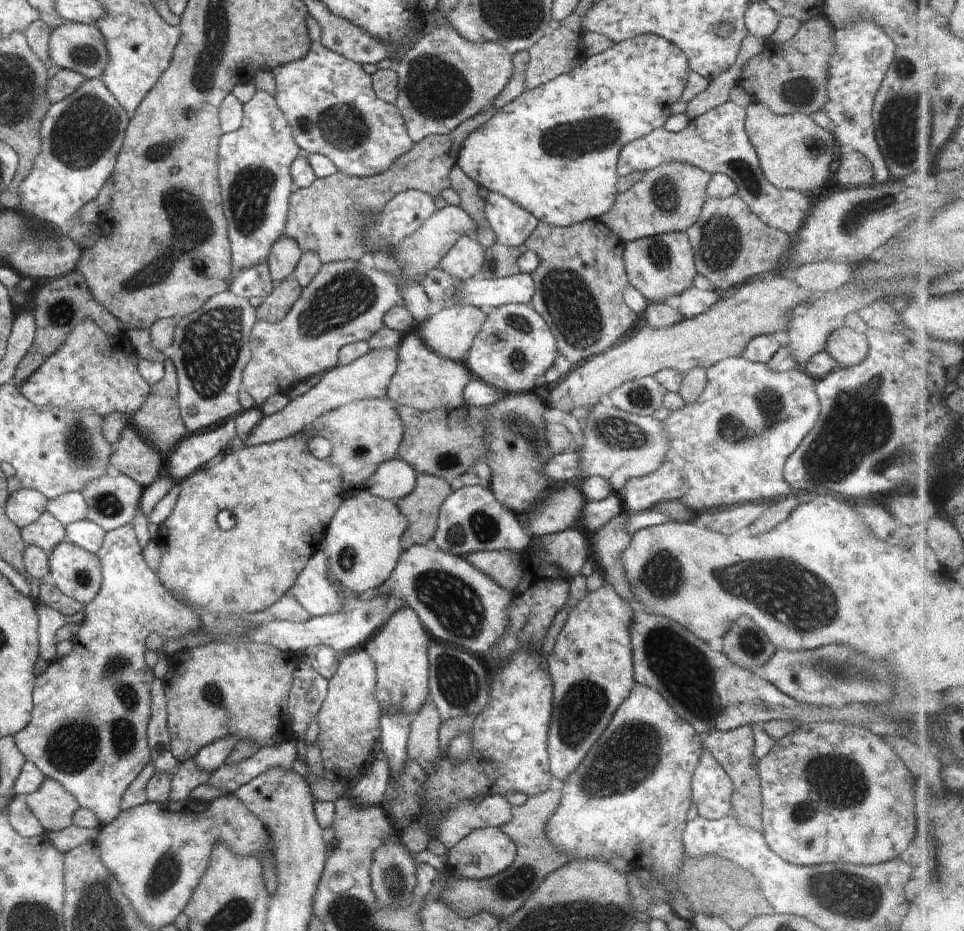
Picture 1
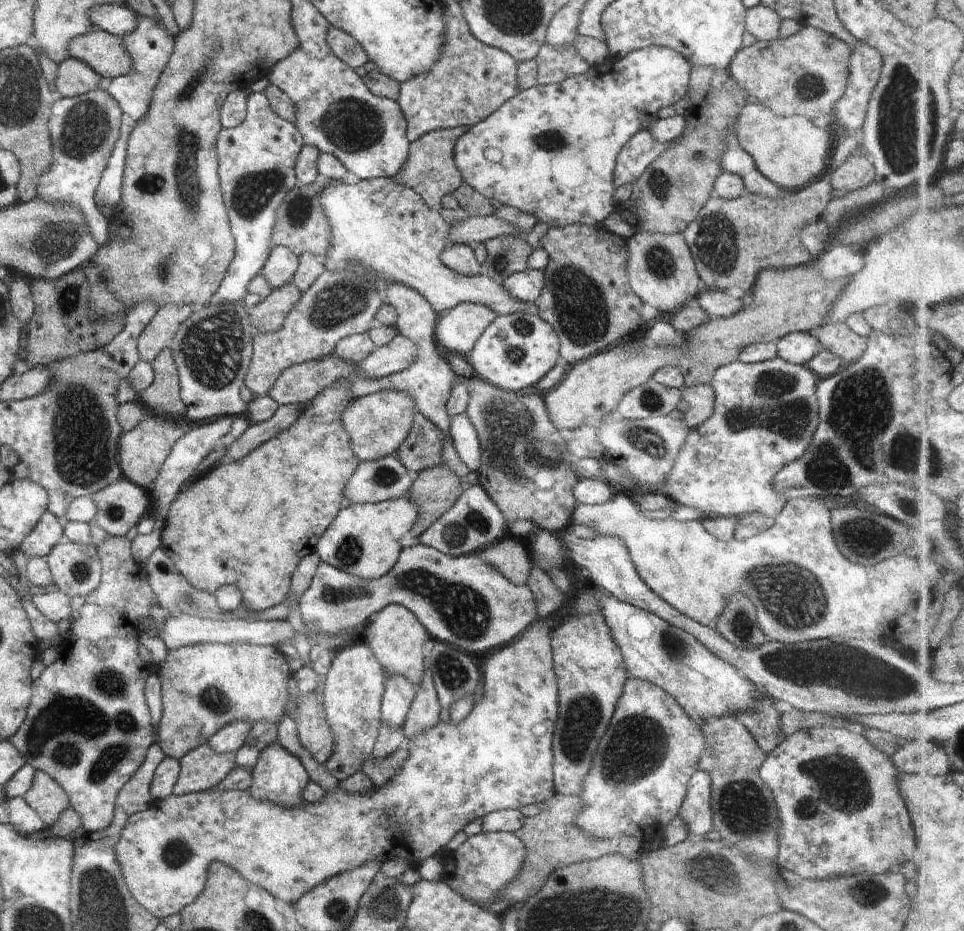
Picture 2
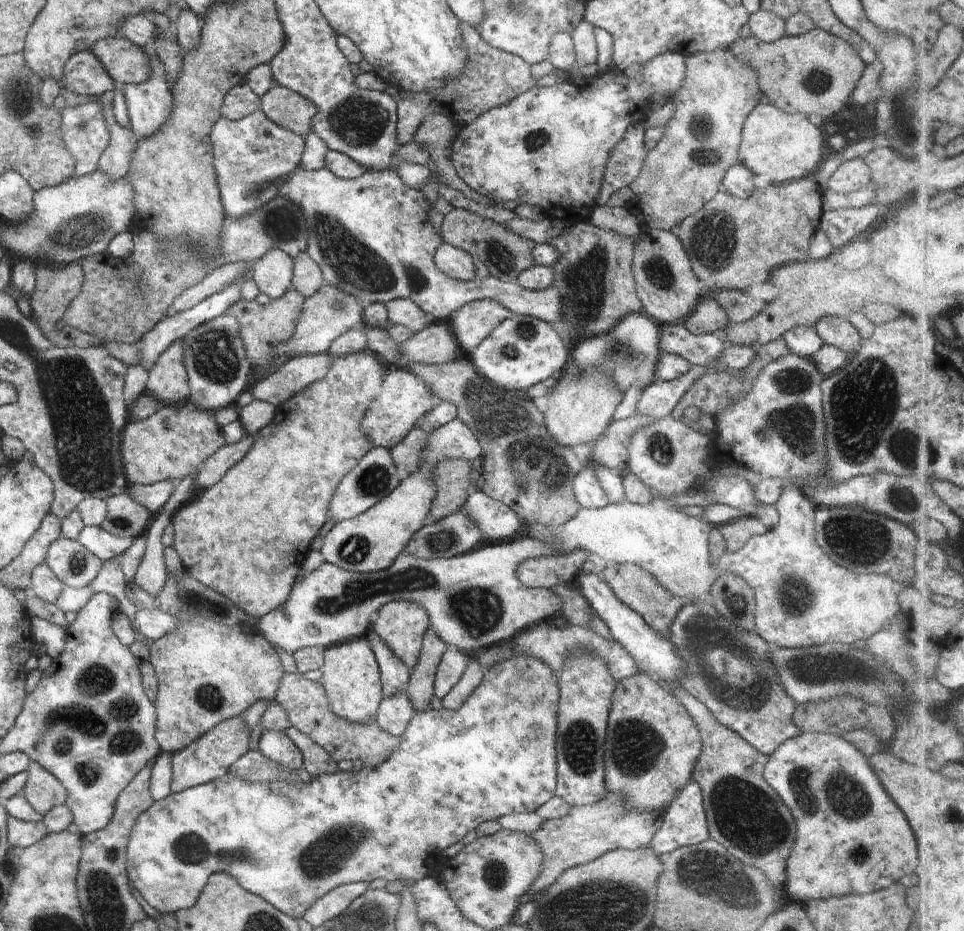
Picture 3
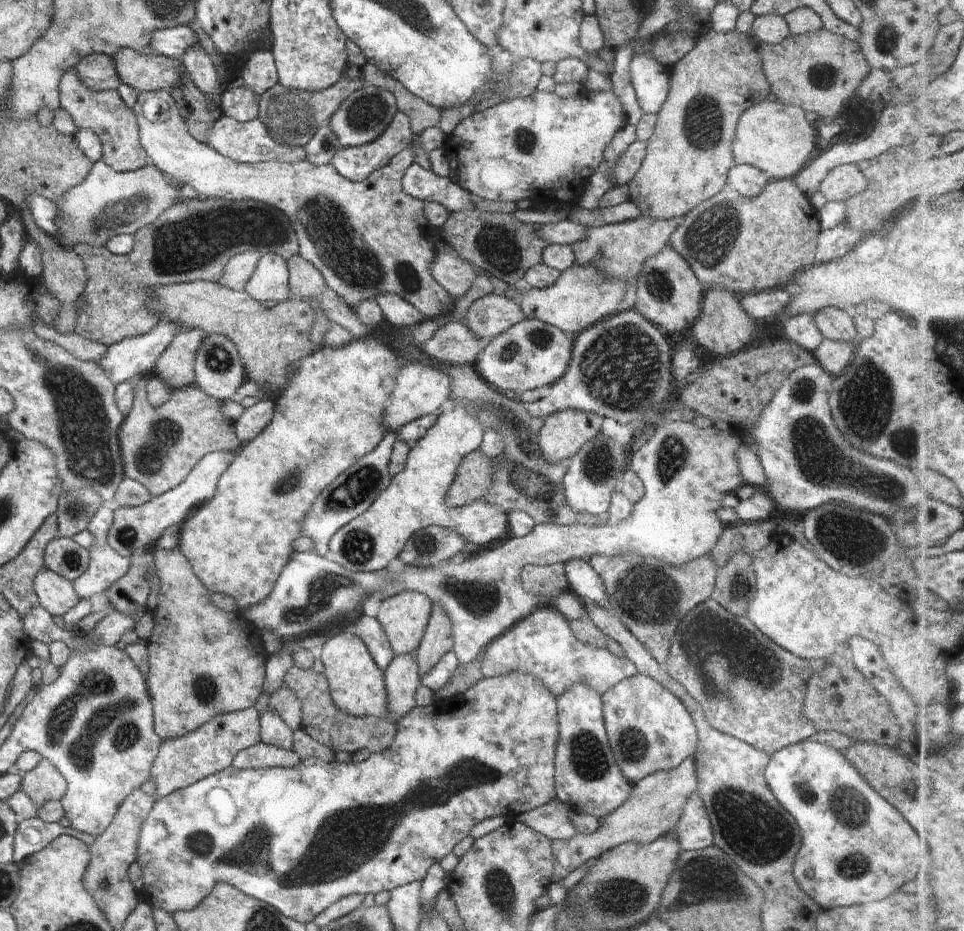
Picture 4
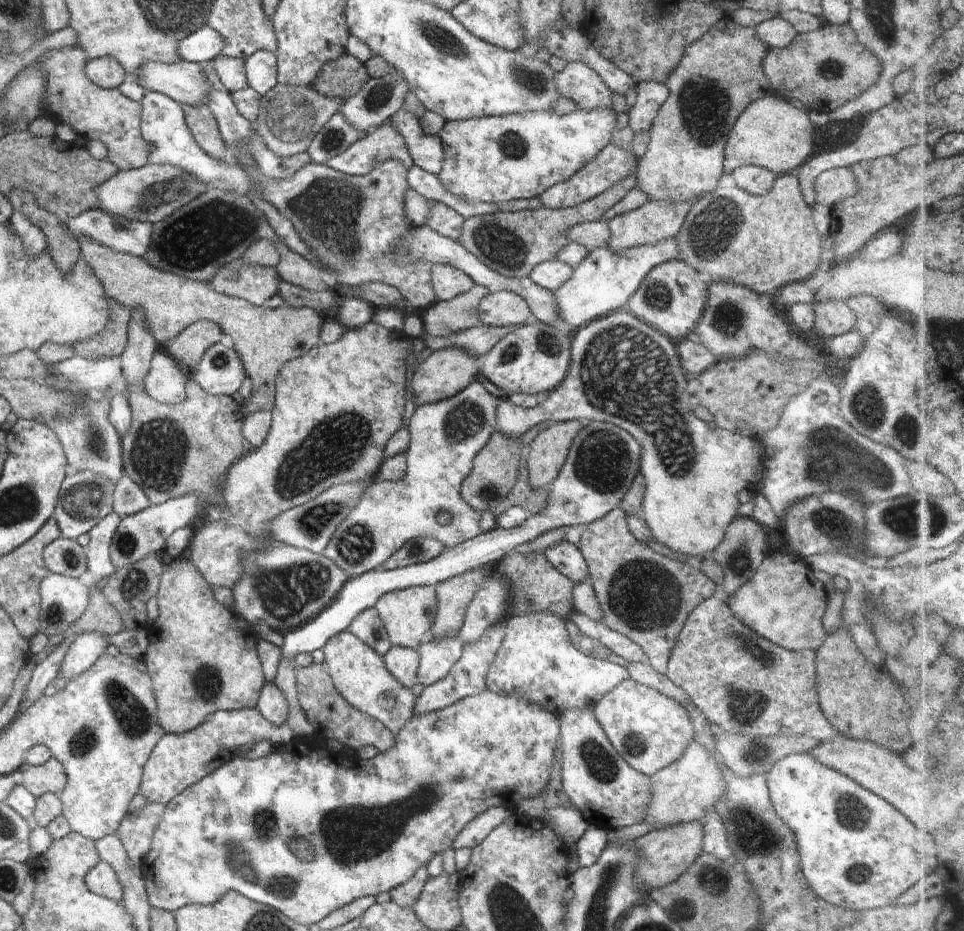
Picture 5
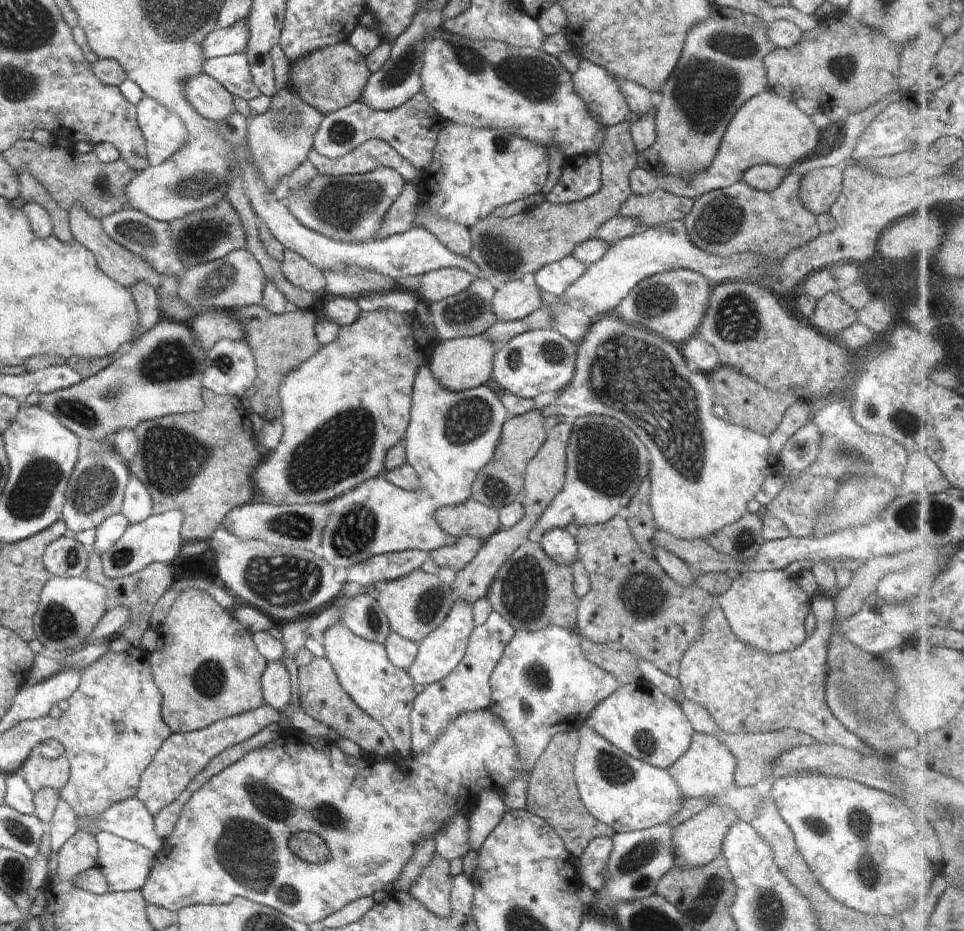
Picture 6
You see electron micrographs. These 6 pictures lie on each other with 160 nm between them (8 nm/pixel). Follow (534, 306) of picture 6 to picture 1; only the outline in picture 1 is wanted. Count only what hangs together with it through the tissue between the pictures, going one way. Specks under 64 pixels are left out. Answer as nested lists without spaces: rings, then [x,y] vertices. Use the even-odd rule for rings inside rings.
[[[456,303],[428,317],[418,334],[441,357],[462,362],[486,317],[478,307]]]

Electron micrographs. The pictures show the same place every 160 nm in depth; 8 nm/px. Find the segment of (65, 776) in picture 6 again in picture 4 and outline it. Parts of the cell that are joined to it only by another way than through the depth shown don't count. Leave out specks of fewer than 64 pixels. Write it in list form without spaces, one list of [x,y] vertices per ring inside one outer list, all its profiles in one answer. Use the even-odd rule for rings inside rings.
[[[46,759],[38,766],[20,775],[21,791],[40,808],[46,801],[59,801],[67,791],[66,779]]]

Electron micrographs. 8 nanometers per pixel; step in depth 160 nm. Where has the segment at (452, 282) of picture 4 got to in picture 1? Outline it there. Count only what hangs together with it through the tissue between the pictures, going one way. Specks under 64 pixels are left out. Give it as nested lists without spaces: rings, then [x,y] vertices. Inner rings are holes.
[[[464,235],[444,255],[438,267],[460,281],[471,279],[480,274],[485,251],[478,242]]]

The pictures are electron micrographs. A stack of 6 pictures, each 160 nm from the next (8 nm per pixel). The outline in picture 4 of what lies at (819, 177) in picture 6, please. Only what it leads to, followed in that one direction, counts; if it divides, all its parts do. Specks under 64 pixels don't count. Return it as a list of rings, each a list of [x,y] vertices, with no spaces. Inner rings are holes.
[[[855,164],[833,168],[819,186],[827,201],[836,202],[846,202],[866,190],[866,179]]]

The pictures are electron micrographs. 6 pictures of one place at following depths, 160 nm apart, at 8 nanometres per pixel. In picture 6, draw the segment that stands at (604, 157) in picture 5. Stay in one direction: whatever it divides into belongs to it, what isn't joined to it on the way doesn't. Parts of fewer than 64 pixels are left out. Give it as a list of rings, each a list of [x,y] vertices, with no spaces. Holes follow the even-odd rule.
[[[580,155],[564,160],[560,178],[545,197],[555,205],[570,204],[596,194],[601,186],[599,158]]]

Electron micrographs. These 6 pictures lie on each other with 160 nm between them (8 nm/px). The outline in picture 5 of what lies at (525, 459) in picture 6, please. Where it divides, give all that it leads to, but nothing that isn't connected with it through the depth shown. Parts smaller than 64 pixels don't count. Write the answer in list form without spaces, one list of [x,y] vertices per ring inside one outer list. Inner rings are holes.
[[[495,430],[486,446],[473,458],[471,473],[462,481],[460,494],[466,504],[481,514],[493,512],[507,498],[519,475],[519,465],[527,448],[521,444],[520,437],[509,437]]]

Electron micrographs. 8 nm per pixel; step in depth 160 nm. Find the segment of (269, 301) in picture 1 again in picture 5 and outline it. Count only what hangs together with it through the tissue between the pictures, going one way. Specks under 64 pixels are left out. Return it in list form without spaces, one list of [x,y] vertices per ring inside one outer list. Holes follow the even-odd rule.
[[[78,235],[77,241],[82,258],[85,259],[88,266],[92,267],[107,296],[110,299],[116,299],[123,306],[128,306],[130,309],[140,309],[145,316],[147,329],[157,340],[160,348],[164,348],[168,341],[180,334],[180,331],[183,331],[188,325],[202,319],[211,320],[222,329],[223,333],[232,338],[234,342],[233,349],[240,355],[245,371],[253,382],[251,397],[247,398],[246,401],[241,399],[243,408],[250,413],[250,416],[260,411],[271,412],[274,408],[275,395],[277,393],[275,379],[282,366],[292,359],[304,356],[316,345],[321,344],[320,331],[326,319],[313,308],[292,308],[284,304],[284,306],[277,309],[266,309],[264,306],[250,304],[244,299],[220,294],[208,283],[193,281],[184,277],[180,278],[177,274],[157,269],[145,258],[109,249],[90,237]]]

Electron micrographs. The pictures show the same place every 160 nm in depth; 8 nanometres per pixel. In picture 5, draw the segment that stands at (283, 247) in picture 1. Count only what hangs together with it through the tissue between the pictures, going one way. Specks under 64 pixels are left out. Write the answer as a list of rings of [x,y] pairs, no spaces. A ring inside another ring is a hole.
[[[240,258],[221,266],[208,284],[220,294],[262,307],[265,300],[279,294],[279,280],[276,268],[247,263]]]

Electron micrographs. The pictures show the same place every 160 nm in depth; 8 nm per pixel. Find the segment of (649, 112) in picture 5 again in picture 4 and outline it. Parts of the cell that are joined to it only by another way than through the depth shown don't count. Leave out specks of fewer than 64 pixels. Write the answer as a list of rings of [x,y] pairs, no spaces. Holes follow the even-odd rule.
[[[636,55],[630,70],[642,115],[657,115],[669,93],[670,69],[648,55]]]

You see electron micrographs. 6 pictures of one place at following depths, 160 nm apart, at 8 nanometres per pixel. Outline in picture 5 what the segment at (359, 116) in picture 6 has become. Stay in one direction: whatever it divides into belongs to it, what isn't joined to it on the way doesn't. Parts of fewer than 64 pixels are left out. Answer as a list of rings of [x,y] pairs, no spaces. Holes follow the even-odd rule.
[[[400,109],[386,119],[382,125],[390,125],[400,133],[408,149],[408,154],[416,166],[437,176],[442,170],[442,141],[438,135],[424,133],[418,122],[419,119],[409,110]],[[338,110],[324,125],[324,128],[312,137],[307,153],[314,163],[320,165],[329,158],[342,154],[350,145],[372,134],[374,130],[376,130],[374,127],[365,131],[354,128]]]

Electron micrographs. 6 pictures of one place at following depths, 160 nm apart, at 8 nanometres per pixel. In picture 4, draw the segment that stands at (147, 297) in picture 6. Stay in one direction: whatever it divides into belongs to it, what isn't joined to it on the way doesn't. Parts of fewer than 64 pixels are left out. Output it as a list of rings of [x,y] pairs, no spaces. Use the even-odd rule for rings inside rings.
[[[148,376],[132,378],[135,382],[133,405],[128,416],[125,416],[120,425],[119,443],[125,476],[138,481],[142,486],[145,486],[152,497],[157,497],[184,482],[190,471],[207,454],[236,453],[242,446],[242,442],[238,438],[237,424],[222,412],[222,402],[217,398],[208,396],[198,385],[174,389],[170,400],[155,407],[147,399],[147,379]]]

